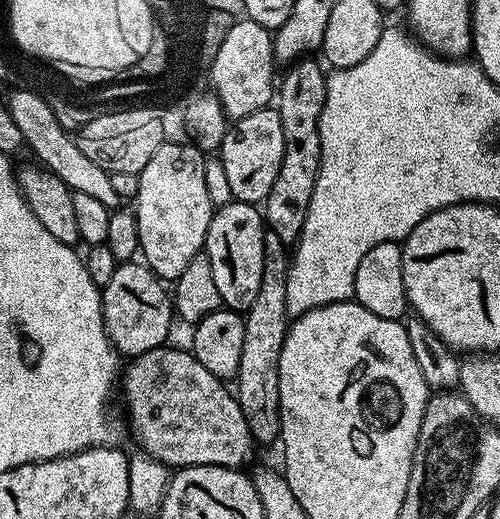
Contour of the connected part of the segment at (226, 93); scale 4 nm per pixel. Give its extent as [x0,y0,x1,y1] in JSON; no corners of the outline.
[207,19,275,121]

